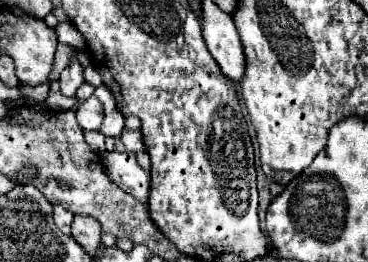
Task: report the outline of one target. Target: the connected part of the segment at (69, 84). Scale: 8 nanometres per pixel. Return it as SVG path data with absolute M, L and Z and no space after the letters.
M72 60L66 70L60 74L60 90L64 96L74 96L76 94L76 88L84 82L82 80L82 64L78 60Z

